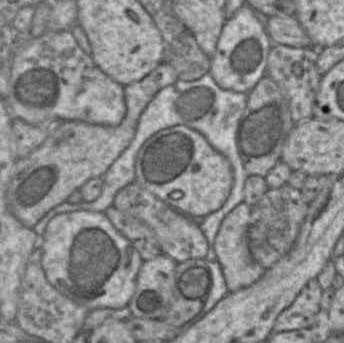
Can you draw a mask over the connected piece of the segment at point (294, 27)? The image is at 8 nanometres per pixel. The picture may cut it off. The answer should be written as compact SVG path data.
M271 16L266 31L272 43L298 48L313 46L296 16Z

